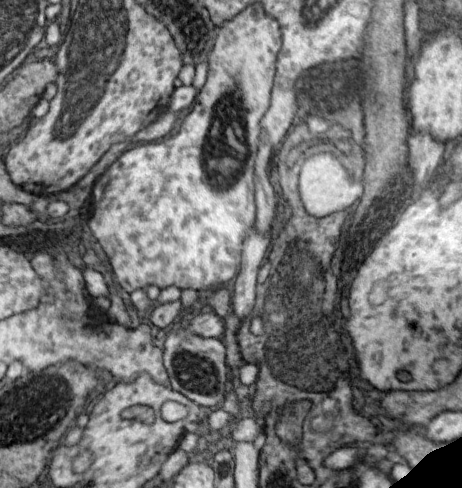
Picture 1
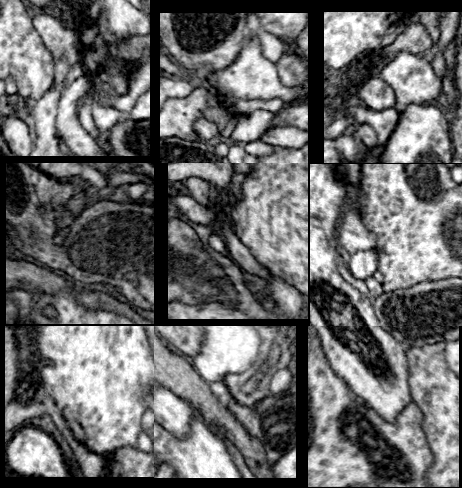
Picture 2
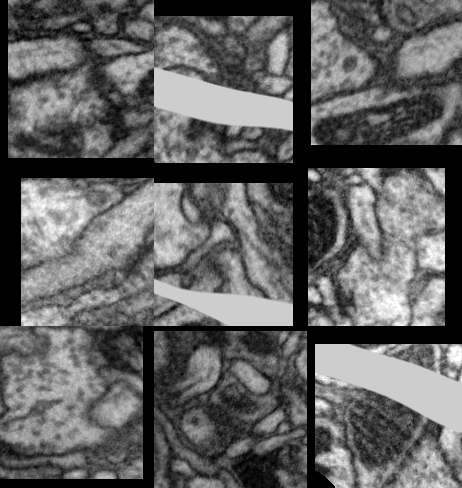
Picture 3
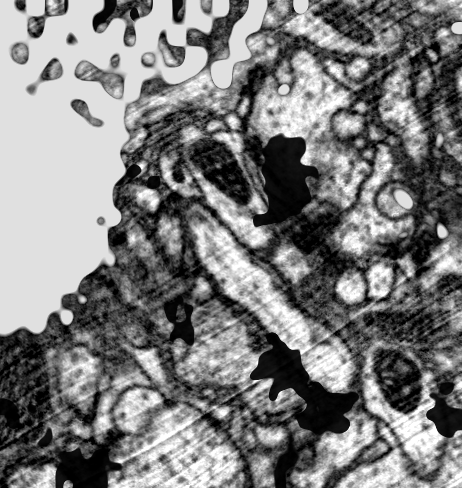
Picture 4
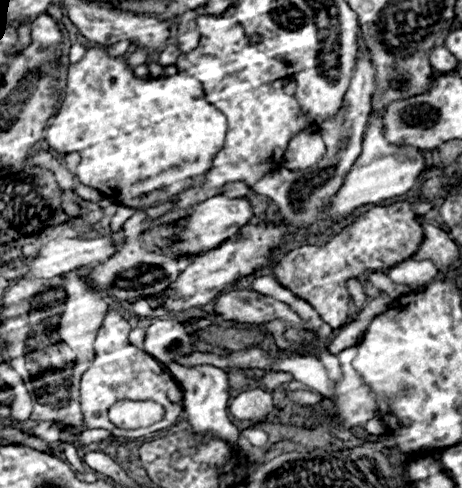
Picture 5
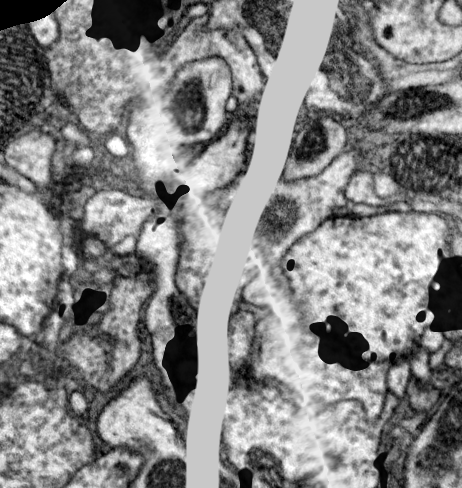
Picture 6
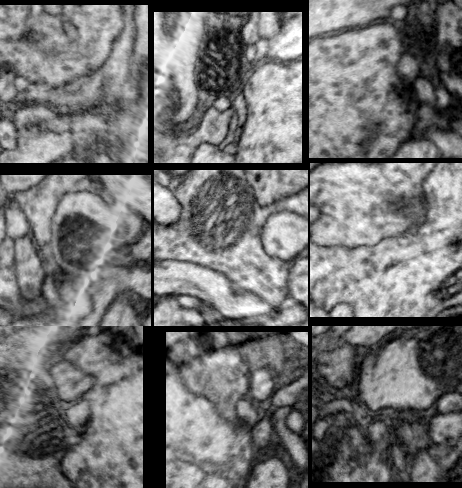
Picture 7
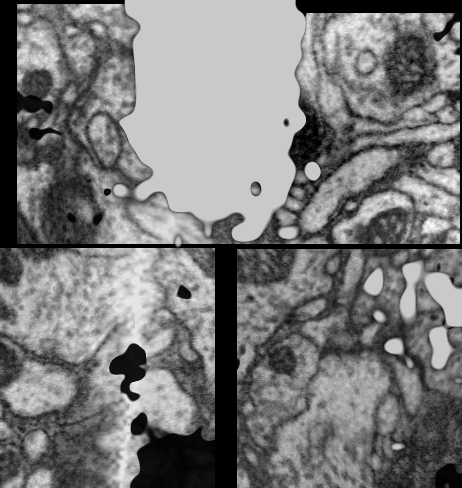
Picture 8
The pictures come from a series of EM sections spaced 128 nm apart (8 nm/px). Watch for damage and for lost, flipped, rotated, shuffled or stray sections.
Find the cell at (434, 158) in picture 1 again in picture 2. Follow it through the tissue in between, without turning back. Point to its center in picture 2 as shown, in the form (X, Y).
(173, 414)

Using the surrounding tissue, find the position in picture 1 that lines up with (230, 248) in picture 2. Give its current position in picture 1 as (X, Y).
(260, 253)

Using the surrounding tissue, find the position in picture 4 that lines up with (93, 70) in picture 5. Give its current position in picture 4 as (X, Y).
(359, 69)

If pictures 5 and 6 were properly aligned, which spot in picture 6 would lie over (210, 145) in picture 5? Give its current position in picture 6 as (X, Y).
(311, 310)

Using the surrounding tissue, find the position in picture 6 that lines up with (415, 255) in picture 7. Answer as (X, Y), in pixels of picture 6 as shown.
(281, 425)

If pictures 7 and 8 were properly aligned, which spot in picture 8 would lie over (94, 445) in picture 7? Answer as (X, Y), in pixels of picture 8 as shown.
(356, 476)

